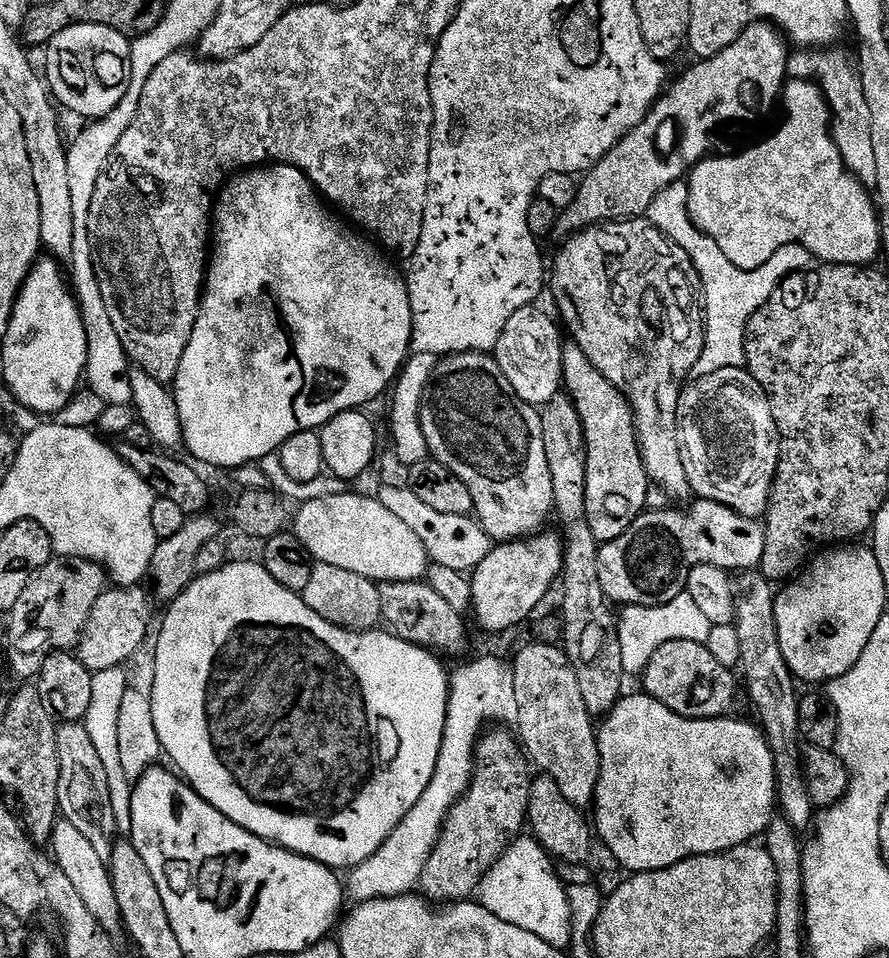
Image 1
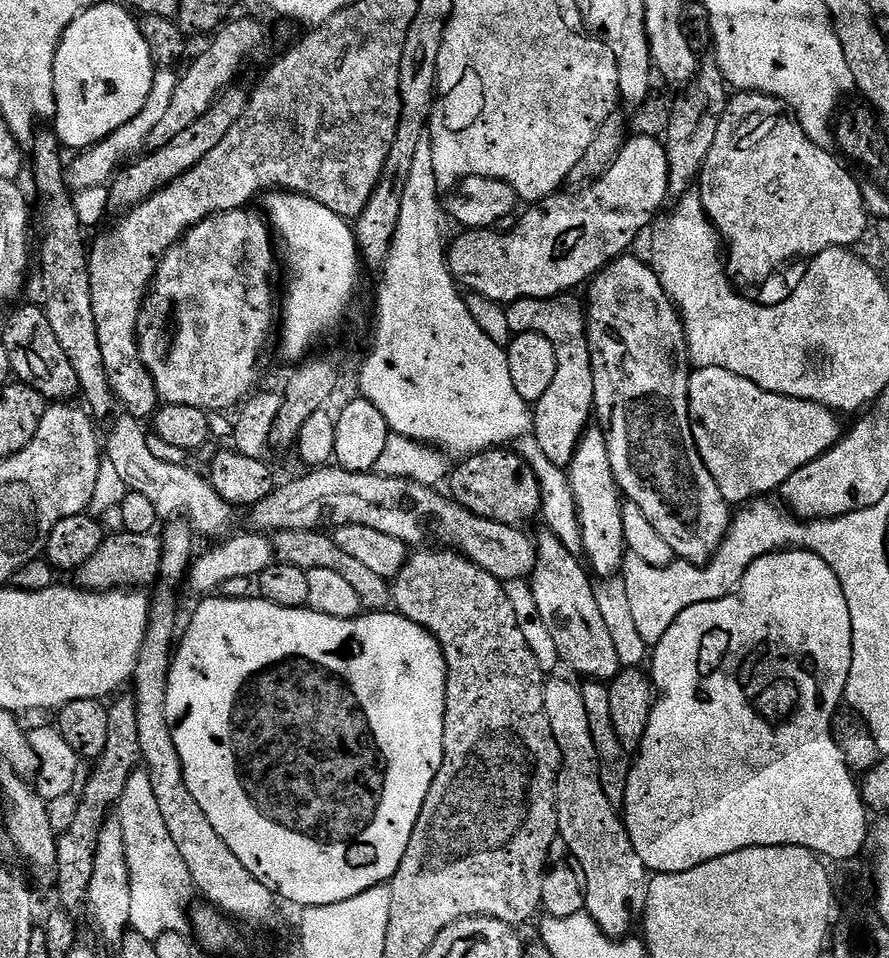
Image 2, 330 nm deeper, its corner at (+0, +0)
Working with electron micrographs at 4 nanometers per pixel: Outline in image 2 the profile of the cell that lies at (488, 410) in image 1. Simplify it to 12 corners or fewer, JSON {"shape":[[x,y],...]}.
{"shape":[[553,532],[530,585],[561,661],[589,681],[622,665],[589,569]]}

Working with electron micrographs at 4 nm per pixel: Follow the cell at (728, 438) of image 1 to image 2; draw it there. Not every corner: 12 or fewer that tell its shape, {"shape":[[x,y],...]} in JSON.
{"shape":[[721,368],[689,375],[692,443],[729,505],[829,452],[841,417]]}

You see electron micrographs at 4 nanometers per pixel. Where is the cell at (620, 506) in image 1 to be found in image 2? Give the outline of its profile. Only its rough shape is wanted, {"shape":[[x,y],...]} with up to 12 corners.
{"shape":[[565,294],[515,300],[523,331],[554,346],[535,405],[542,454],[572,463],[594,412],[588,313]]}

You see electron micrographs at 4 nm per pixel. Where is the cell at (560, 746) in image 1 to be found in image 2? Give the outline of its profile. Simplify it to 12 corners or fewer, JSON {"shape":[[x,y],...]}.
{"shape":[[549,679],[558,836],[588,915],[624,938],[650,873],[602,791],[577,685]]}

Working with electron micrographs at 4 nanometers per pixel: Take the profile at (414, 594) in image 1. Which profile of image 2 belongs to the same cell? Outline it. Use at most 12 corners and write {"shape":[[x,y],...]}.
{"shape":[[286,530],[271,537],[275,559],[334,570],[361,609],[392,604],[389,581],[338,547],[327,531]]}

